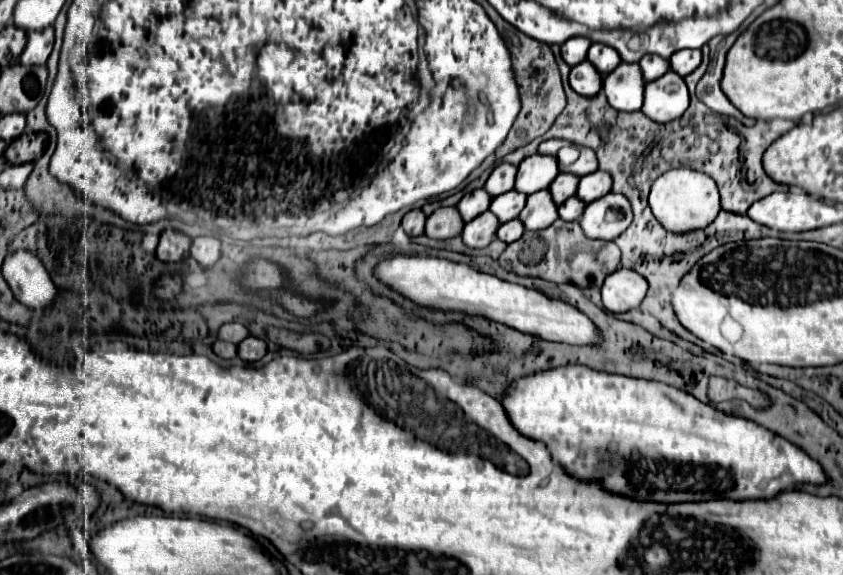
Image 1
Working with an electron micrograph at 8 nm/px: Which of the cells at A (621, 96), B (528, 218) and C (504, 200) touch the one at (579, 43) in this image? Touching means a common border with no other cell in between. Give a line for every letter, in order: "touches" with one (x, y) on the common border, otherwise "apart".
A: apart
B: apart
C: apart

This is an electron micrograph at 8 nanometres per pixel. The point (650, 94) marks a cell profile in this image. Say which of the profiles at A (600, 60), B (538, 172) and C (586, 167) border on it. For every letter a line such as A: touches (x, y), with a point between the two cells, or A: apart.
A: apart
B: apart
C: apart

